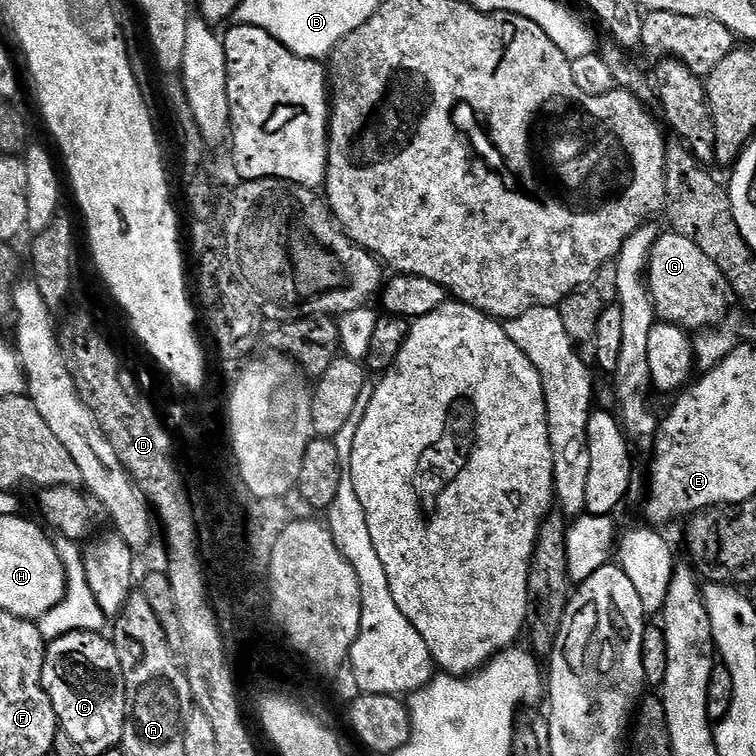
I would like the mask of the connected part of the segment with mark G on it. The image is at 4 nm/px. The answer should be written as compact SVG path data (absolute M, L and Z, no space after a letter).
M671 230L657 235L654 246L648 255L646 283L652 296L652 309L656 311L657 321L665 324L684 326L688 323L692 330L719 324L725 319L729 297L720 293L725 287L724 275L690 242Z

